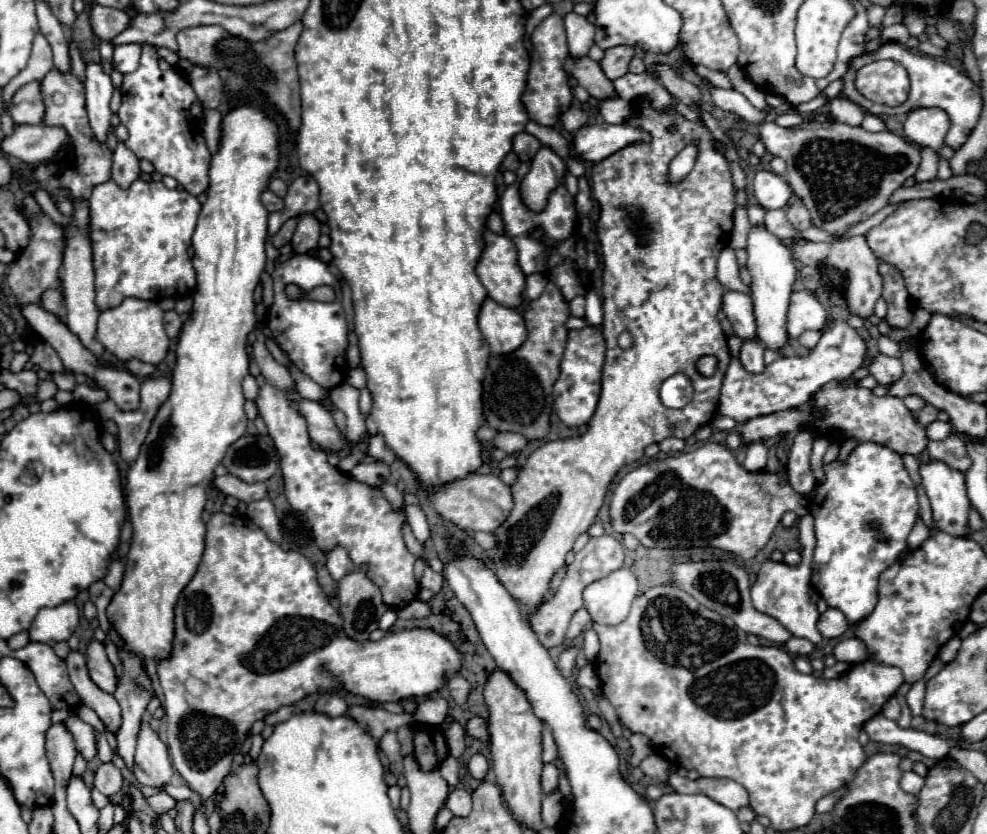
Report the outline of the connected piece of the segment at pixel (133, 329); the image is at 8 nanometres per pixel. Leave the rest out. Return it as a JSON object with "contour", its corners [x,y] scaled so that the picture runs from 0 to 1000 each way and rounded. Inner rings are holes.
{"contour":[[[126,359],[120,368],[107,371],[99,380],[99,409],[105,414],[109,423],[120,428],[122,433],[130,433],[134,428],[160,438],[170,421],[170,402],[166,397],[166,373],[160,368],[158,361],[146,361],[146,359]]]}

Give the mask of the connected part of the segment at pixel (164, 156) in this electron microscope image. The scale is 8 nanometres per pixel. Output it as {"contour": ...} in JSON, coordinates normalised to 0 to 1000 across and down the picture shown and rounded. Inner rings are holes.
{"contour":[[[146,54],[144,56],[144,71],[138,85],[126,90],[126,100],[124,100],[124,126],[120,131],[120,140],[122,145],[128,150],[132,164],[128,169],[128,176],[140,188],[140,191],[148,191],[156,198],[156,203],[162,210],[172,210],[176,212],[182,222],[186,222],[186,227],[195,234],[203,234],[211,227],[211,198],[213,198],[213,181],[211,174],[207,169],[207,162],[203,157],[203,152],[199,150],[197,140],[193,138],[193,128],[199,121],[199,112],[195,107],[195,102],[188,97],[188,92],[178,85],[178,83],[170,83],[164,85],[160,80],[160,68],[154,54]]]}

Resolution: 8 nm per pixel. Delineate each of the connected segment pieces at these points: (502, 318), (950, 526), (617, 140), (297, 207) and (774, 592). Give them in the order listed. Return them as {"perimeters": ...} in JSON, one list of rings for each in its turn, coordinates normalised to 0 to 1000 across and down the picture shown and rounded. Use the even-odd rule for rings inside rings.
{"perimeters":[[[[496,356],[486,368],[484,390],[496,414],[496,421],[503,426],[519,423],[533,406],[533,392],[527,373],[511,368]]],[[[938,550],[932,553],[932,572],[934,572],[934,584],[942,598],[944,606],[944,618],[946,618],[946,634],[948,637],[958,637],[967,644],[975,644],[981,639],[981,613],[983,613],[983,601],[979,594],[979,582],[977,582],[977,567],[956,558],[956,553],[948,550]]],[[[600,147],[588,152],[580,164],[580,186],[594,193],[610,193],[624,183],[626,179],[644,171],[644,169],[659,169],[659,162],[650,155],[638,150],[616,150],[616,147]]],[[[308,210],[298,215],[298,219],[292,224],[292,231],[288,236],[288,251],[272,258],[272,279],[280,282],[288,265],[294,260],[300,260],[304,255],[316,255],[324,248],[322,243],[322,219],[316,210]]],[[[822,618],[810,622],[810,650],[814,658],[812,661],[813,671],[809,677],[798,680],[796,675],[788,675],[782,670],[776,670],[772,675],[772,680],[766,689],[766,697],[762,701],[762,723],[770,735],[776,735],[776,737],[788,742],[804,764],[817,764],[823,771],[829,771],[831,769],[831,757],[827,752],[829,749],[829,730],[825,723],[821,723],[821,716],[819,716],[819,706],[822,706],[822,676],[827,653],[824,627]]]]}

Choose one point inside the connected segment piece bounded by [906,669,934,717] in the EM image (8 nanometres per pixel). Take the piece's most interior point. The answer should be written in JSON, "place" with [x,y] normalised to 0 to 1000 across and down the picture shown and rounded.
{"place":[927,836]}

